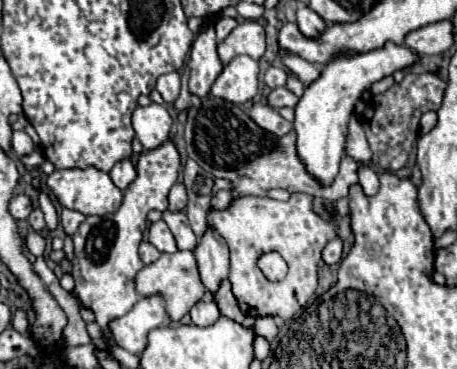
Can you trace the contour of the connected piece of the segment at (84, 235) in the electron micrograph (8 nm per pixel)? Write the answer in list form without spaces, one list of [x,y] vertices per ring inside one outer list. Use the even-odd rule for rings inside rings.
[[[167,140],[163,146],[159,146],[155,150],[143,152],[137,162],[135,182],[131,182],[131,188],[127,188],[123,192],[121,208],[109,216],[89,216],[79,226],[79,232],[73,236],[75,258],[71,260],[71,266],[73,266],[75,292],[77,292],[79,300],[95,312],[95,318],[99,320],[101,328],[107,328],[107,322],[111,322],[113,318],[127,314],[133,308],[133,304],[139,300],[133,280],[135,280],[135,274],[144,266],[137,250],[139,250],[139,242],[143,238],[143,226],[147,220],[147,212],[149,210],[167,210],[167,194],[169,194],[169,188],[177,182],[179,168],[181,168],[181,158],[179,158],[179,152],[171,140]]]

